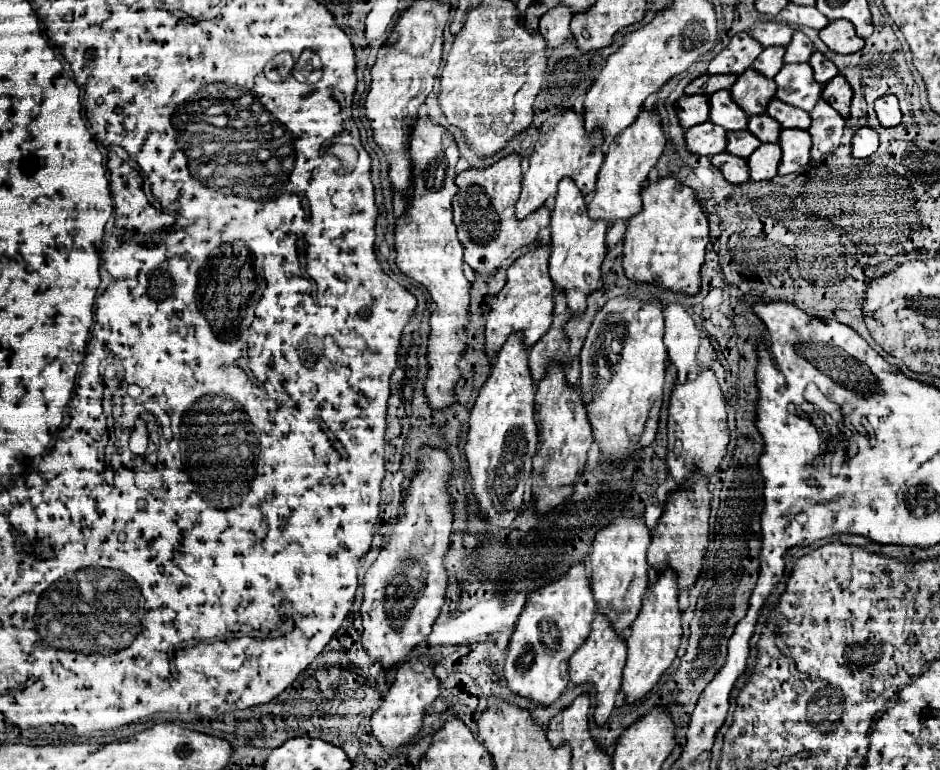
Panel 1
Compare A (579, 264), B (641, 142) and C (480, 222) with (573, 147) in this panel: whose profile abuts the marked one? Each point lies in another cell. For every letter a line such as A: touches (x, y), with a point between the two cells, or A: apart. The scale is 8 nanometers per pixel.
A: touches (573, 183)
B: touches (597, 174)
C: touches (517, 200)

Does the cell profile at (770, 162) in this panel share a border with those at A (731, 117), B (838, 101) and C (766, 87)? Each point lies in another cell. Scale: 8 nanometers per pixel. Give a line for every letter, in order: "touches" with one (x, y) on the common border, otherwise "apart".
A: apart
B: apart
C: apart

